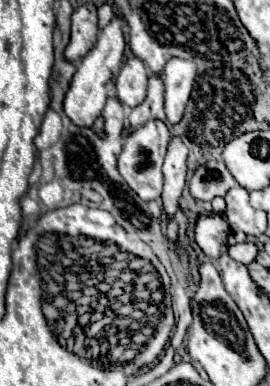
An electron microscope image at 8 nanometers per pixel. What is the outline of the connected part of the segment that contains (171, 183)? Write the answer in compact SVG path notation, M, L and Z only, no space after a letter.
M174 136L172 144L168 146L168 156L164 160L166 182L162 192L162 206L168 216L172 216L174 210L178 208L178 198L186 184L186 154L188 154L188 148L184 148L182 140Z

